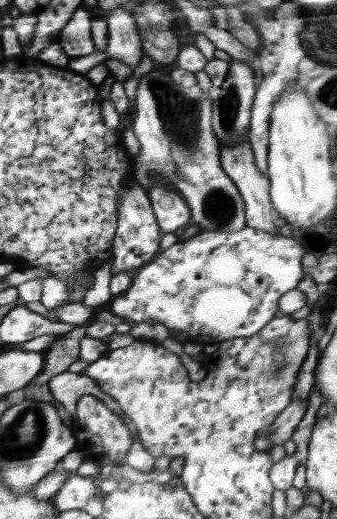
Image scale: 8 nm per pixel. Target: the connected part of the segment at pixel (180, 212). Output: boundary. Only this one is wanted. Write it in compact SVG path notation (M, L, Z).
M163 187L149 188L148 192L163 233L172 233L186 221L190 221L189 205L186 205L187 201L176 195L176 192Z

